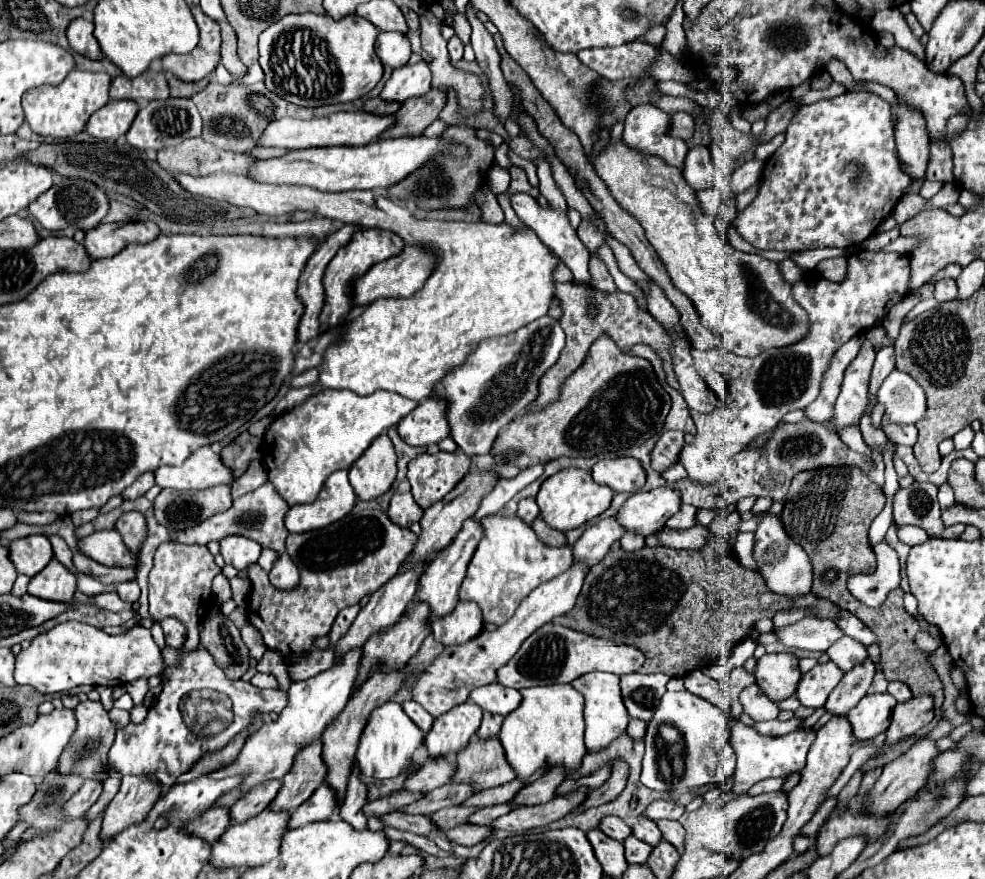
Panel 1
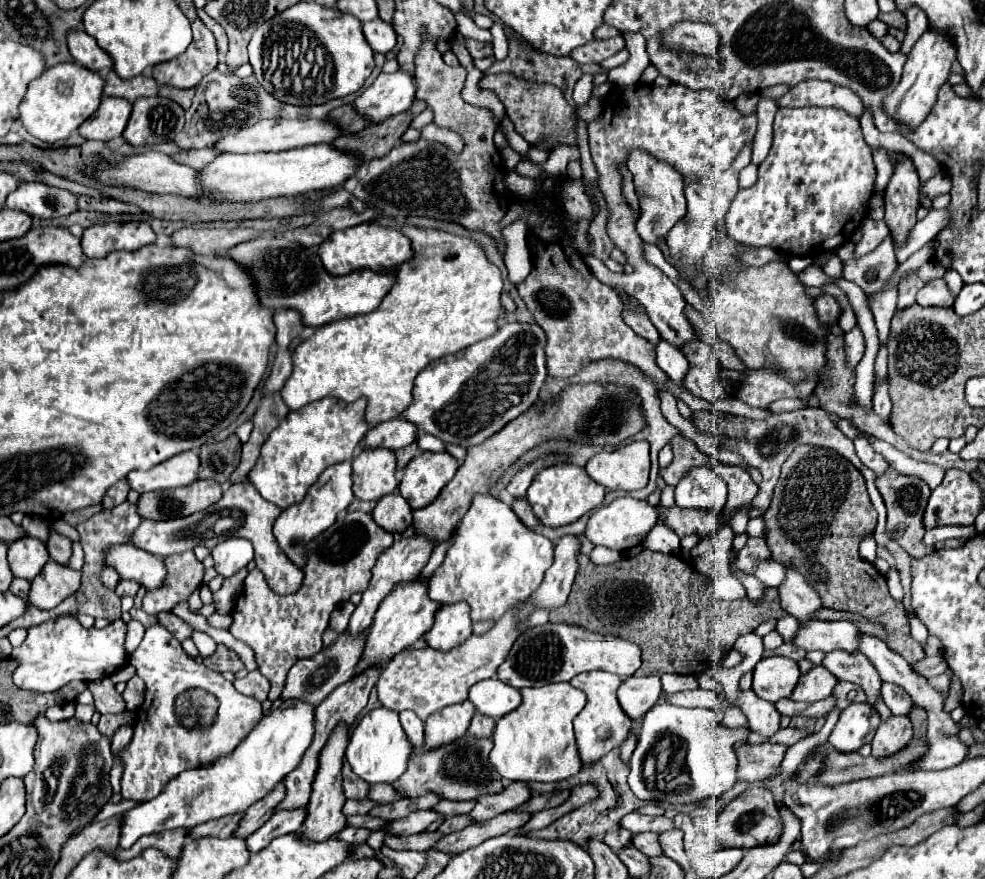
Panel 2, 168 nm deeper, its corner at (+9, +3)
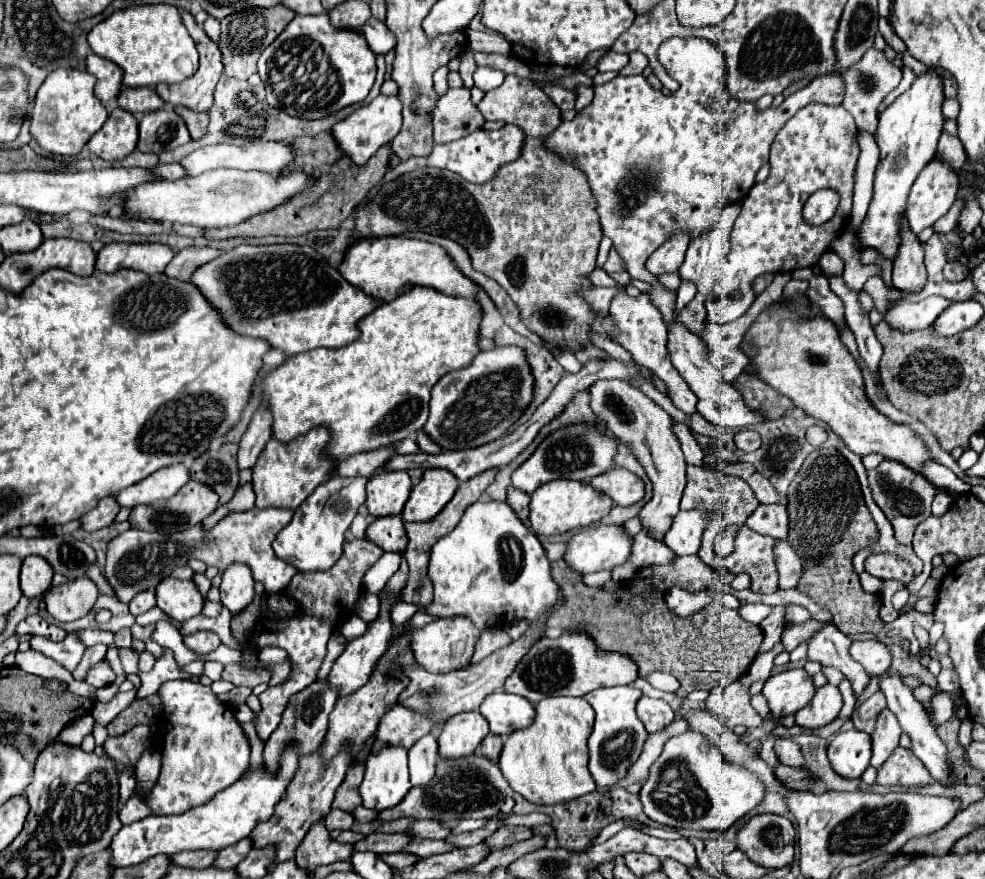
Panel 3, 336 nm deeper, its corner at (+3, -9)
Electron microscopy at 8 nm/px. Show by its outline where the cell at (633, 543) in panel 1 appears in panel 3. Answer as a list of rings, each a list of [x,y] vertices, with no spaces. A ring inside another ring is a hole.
[[[609,570],[585,574],[585,584],[589,584],[589,586],[605,586],[609,580],[611,580],[611,572]]]

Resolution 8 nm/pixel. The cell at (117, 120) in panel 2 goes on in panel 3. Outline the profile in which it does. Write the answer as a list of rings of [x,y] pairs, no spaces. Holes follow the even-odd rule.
[[[115,108],[103,128],[91,136],[87,148],[103,160],[121,160],[135,150],[137,118],[121,108]]]

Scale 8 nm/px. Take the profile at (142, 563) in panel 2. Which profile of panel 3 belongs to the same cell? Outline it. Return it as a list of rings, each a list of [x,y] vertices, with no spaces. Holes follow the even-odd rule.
[[[171,576],[163,578],[155,586],[155,596],[157,596],[157,606],[173,620],[179,620],[179,622],[185,622],[191,616],[201,614],[201,608],[203,608],[203,598],[195,582],[177,580]]]

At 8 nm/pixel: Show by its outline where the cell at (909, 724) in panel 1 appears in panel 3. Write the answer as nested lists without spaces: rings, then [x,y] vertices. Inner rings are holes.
[[[897,746],[877,772],[877,784],[927,786],[931,782],[931,774],[923,766],[923,762],[903,746]]]

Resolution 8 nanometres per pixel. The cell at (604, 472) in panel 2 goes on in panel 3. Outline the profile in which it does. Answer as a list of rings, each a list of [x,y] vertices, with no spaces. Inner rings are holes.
[[[613,468],[599,474],[591,480],[591,484],[595,490],[607,494],[617,506],[631,506],[645,496],[645,482],[625,468]]]

